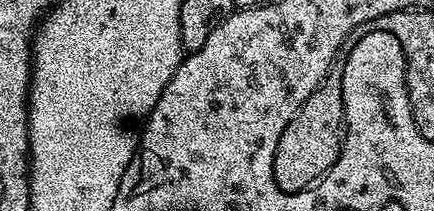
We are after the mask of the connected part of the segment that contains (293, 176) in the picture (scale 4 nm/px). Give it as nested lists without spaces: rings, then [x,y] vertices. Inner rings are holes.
[[[335,61],[312,97],[308,97],[308,101],[300,105],[296,117],[288,121],[288,129],[282,132],[275,151],[274,180],[280,190],[305,191],[315,186],[340,157],[346,117],[342,92],[342,79],[345,76],[345,62]]]

